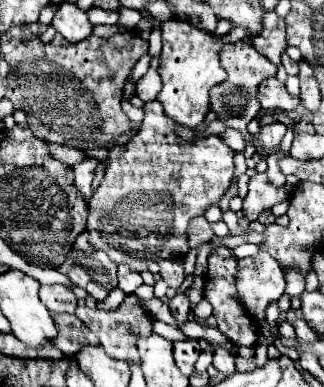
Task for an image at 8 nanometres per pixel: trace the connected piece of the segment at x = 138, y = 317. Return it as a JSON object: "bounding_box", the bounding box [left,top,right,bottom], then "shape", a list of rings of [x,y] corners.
{"bounding_box":[76,295,152,363],"shape":[[[126,295],[126,299],[120,303],[120,307],[116,311],[102,311],[102,309],[88,309],[88,307],[78,307],[76,309],[76,317],[82,319],[82,323],[86,327],[90,327],[90,331],[94,331],[100,339],[100,345],[106,349],[106,353],[114,359],[122,359],[122,361],[136,361],[140,363],[138,351],[136,351],[136,343],[130,337],[130,331],[134,329],[136,335],[150,335],[152,333],[152,317],[148,315],[148,311],[144,307],[140,307],[140,301],[136,295]]]}

